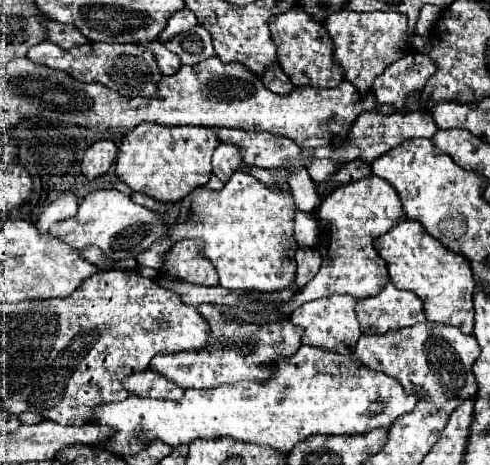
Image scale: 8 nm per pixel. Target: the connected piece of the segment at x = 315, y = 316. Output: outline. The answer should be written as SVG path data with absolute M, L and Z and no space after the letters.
M332 294L332 296L326 296L326 298L306 302L300 308L296 308L290 314L290 320L292 320L292 324L298 324L298 326L304 328L302 344L336 350L340 354L352 354L354 348L356 348L356 340L362 334L358 318L356 318L356 310L354 310L358 300L360 298L348 296L348 294Z

